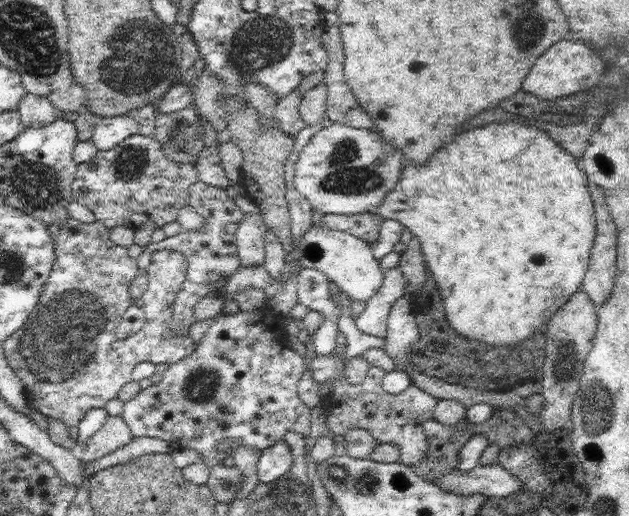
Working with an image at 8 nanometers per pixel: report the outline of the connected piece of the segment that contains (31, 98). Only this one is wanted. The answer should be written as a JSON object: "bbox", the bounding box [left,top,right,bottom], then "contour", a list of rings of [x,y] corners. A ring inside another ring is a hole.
{"bbox":[17,92,61,127],"contour":[[[26,92],[17,108],[22,127],[46,127],[54,123],[61,114],[55,106],[38,94]]]}

